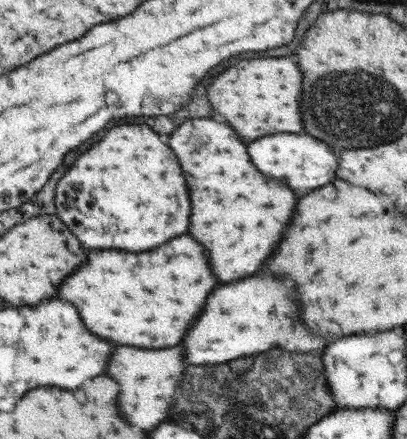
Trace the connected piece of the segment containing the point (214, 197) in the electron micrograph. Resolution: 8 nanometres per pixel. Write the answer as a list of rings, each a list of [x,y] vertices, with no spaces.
[[[191,119],[176,129],[168,137],[171,137],[171,149],[181,161],[193,197],[193,225],[189,233],[193,231],[193,237],[209,249],[213,271],[221,281],[237,281],[237,277],[253,275],[265,265],[265,261],[269,261],[283,241],[299,201],[295,191],[291,191],[281,179],[269,179],[259,173],[247,153],[247,147],[229,125],[213,119]]]

